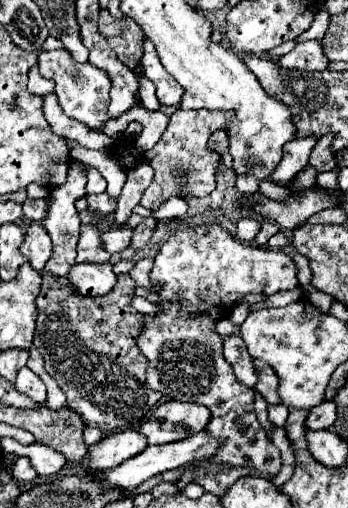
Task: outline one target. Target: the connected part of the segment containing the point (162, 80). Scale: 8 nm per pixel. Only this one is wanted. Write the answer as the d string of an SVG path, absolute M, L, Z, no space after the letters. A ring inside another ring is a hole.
M144 38L142 42L142 48L144 48L144 54L142 54L142 66L144 66L144 72L146 76L154 82L156 86L156 96L162 104L166 106L176 106L182 98L182 86L164 70L164 66L160 64L158 56L156 56L156 50L152 46L152 42L148 38Z

